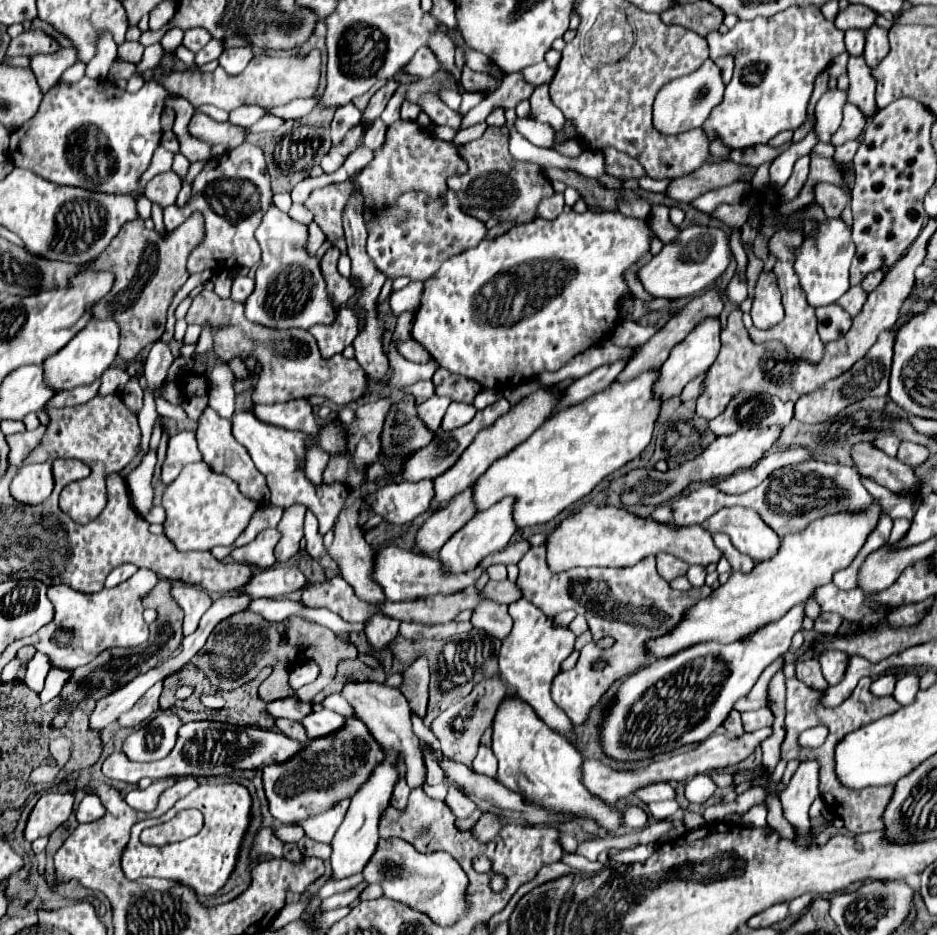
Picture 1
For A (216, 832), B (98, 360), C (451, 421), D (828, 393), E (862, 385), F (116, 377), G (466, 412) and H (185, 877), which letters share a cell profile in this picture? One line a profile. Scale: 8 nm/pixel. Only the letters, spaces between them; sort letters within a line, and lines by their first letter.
A H
B
C G
D E
F

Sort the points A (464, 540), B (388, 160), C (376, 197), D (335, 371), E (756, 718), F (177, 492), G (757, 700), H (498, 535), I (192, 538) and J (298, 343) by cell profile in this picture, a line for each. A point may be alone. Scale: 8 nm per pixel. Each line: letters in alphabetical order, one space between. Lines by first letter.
A H
B C
D J
E
F I
G

